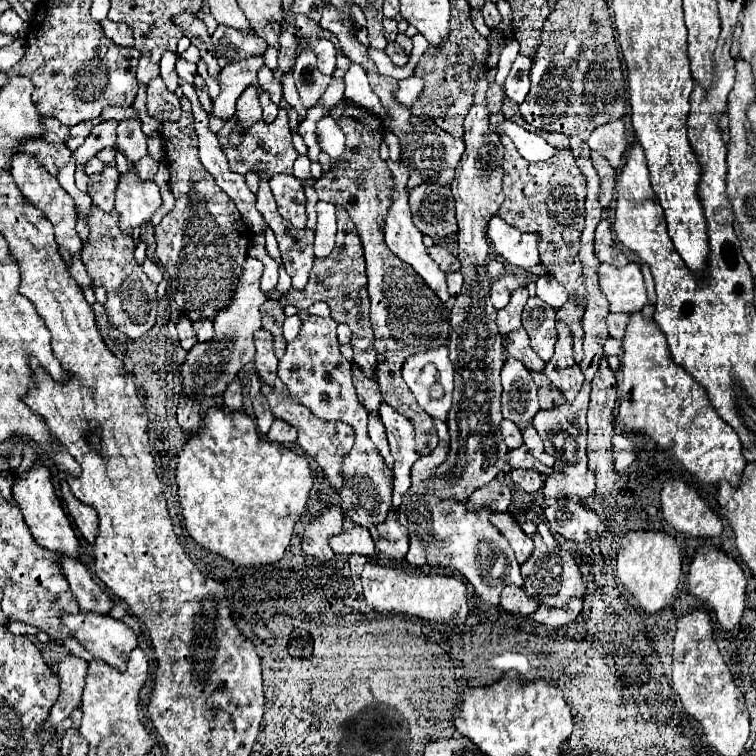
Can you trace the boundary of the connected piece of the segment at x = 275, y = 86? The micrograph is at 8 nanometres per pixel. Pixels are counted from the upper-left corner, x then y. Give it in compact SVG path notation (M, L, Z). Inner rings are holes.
M262 66L262 70L258 72L258 84L270 94L274 104L282 102L282 84L278 84L280 80L274 76L274 72L268 66Z

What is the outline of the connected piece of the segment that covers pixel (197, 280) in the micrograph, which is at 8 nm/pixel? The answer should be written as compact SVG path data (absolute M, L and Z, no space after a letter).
M180 98L180 104L180 120L162 124L162 140L170 170L168 186L176 204L156 226L156 256L170 276L168 296L174 300L178 312L190 322L214 320L216 312L226 308L234 298L252 232L242 222L234 200L218 188L214 176L198 160L198 136L192 126L190 100Z

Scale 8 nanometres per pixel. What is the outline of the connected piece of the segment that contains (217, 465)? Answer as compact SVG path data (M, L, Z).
M210 408L204 414L204 426L178 452L176 480L184 526L198 546L224 556L236 566L264 566L284 558L294 524L306 510L314 476L304 456L266 440L248 414Z

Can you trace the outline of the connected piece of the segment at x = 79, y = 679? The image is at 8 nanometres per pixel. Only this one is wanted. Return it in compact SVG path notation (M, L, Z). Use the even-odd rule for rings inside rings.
M68 652L58 664L58 678L60 678L62 690L56 704L48 712L44 730L56 728L74 708L78 708L80 696L82 696L82 684L86 678L86 660Z

